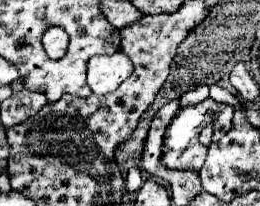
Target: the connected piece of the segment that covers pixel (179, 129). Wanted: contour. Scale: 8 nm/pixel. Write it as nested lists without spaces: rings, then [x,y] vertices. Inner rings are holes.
[[[204,99],[198,105],[182,107],[176,113],[176,117],[172,119],[172,123],[168,125],[166,135],[164,135],[164,157],[162,159],[164,159],[166,167],[170,167],[170,169],[196,169],[198,171],[206,159],[206,147],[198,141],[200,129],[204,129],[206,125],[212,125],[214,127],[212,141],[218,141],[232,127],[232,115],[234,115],[234,109],[230,105],[222,105],[212,99]],[[212,109],[224,109],[224,111],[212,113]]]

